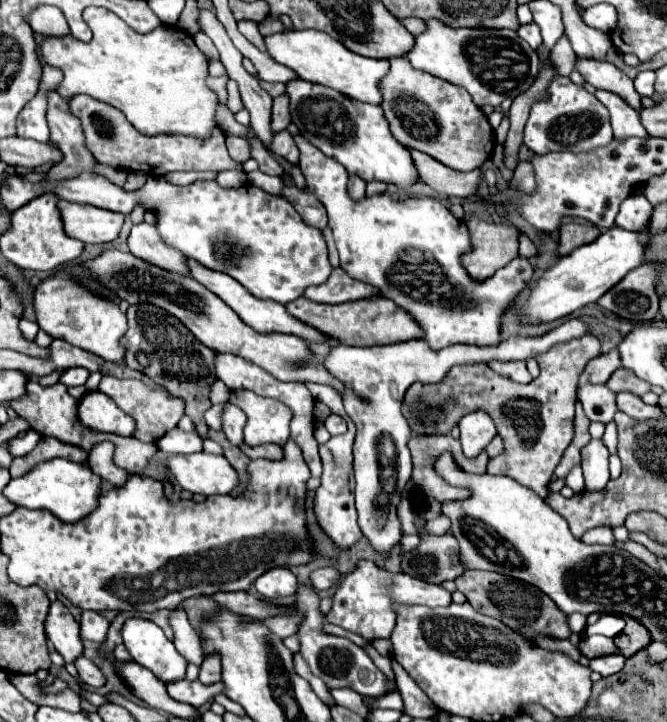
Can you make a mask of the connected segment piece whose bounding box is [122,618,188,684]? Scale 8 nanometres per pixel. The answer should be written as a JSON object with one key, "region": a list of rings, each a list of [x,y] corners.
{"region":[[[130,618],[124,624],[122,636],[132,660],[154,672],[164,684],[184,680],[188,660],[164,636],[162,628],[150,620]]]}

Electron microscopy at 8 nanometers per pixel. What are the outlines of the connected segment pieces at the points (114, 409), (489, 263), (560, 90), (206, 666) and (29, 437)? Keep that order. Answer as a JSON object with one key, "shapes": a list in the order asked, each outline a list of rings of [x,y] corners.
{"shapes":[[[[88,392],[78,406],[78,420],[84,428],[96,432],[110,432],[118,436],[132,436],[136,422],[122,412],[112,398],[102,392]]],[[[480,218],[466,222],[472,248],[462,256],[462,266],[476,280],[484,282],[496,270],[518,256],[520,232],[504,224],[488,224]]],[[[562,76],[552,78],[552,82],[548,84],[548,92],[548,98],[532,104],[530,118],[524,128],[524,144],[532,152],[588,152],[588,148],[600,148],[600,144],[608,144],[608,140],[614,138],[608,108],[600,104],[600,100],[594,94],[586,92],[582,86]]],[[[216,656],[206,658],[200,666],[200,678],[202,684],[216,684],[220,682],[220,660],[216,660]]],[[[28,430],[24,438],[20,438],[20,436],[18,438],[12,438],[10,440],[10,452],[12,452],[12,456],[14,458],[16,456],[26,456],[36,446],[38,440],[40,440],[40,434],[36,430]]]]}

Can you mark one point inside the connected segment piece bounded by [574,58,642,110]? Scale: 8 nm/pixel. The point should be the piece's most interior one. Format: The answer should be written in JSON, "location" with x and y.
{"location":[600,74]}

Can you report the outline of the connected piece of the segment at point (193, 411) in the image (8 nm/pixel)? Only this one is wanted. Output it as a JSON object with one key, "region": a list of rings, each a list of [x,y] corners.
{"region":[[[152,304],[130,306],[126,318],[128,318],[128,332],[122,344],[126,346],[128,368],[150,376],[156,384],[164,386],[174,396],[184,398],[186,414],[190,414],[190,418],[194,420],[196,432],[202,438],[210,438],[208,426],[204,422],[204,412],[210,408],[208,388],[216,380],[216,372],[212,368],[212,356],[216,352],[198,342],[192,336],[192,332],[184,324],[180,324],[180,320],[176,320],[172,314]]]}

